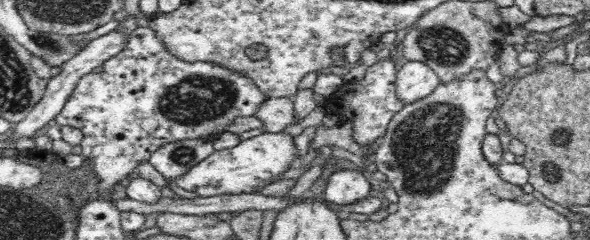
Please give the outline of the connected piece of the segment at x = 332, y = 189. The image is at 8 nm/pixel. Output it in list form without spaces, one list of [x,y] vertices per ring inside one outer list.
[[[356,167],[343,169],[329,176],[323,196],[329,203],[347,207],[348,204],[370,197],[372,182],[367,181],[367,176]]]

